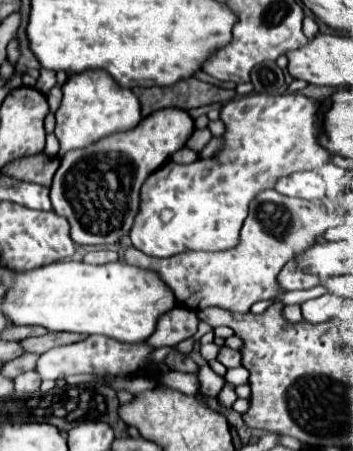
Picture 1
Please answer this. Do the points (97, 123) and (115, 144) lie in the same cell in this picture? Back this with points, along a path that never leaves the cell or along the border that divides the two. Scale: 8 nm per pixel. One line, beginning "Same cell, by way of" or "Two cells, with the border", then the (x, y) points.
Two cells, with the border (70, 152), (71, 150), (87, 148), (87, 146), (91, 146), (91, 144), (99, 142), (99, 140), (111, 134), (128, 132), (139, 125), (142, 117)

